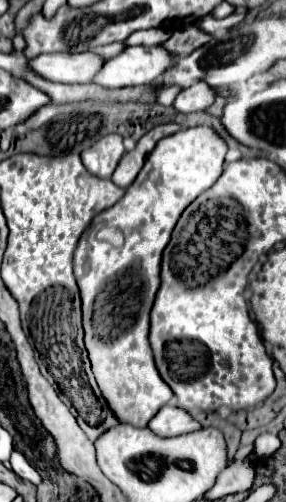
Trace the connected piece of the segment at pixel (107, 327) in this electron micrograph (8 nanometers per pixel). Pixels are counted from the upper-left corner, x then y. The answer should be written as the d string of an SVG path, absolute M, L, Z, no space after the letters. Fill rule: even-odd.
M195 126L179 130L163 138L157 148L147 156L143 170L135 178L135 184L127 188L125 196L109 210L103 210L93 218L93 224L83 232L75 256L73 270L83 302L83 328L85 328L85 346L93 366L95 380L109 402L111 410L119 416L121 422L133 426L147 426L149 420L165 406L173 392L163 382L155 368L153 350L149 344L149 312L159 288L159 264L165 244L171 238L171 232L183 214L183 210L205 190L209 190L223 172L223 158L227 154L227 144L215 134L209 126Z

